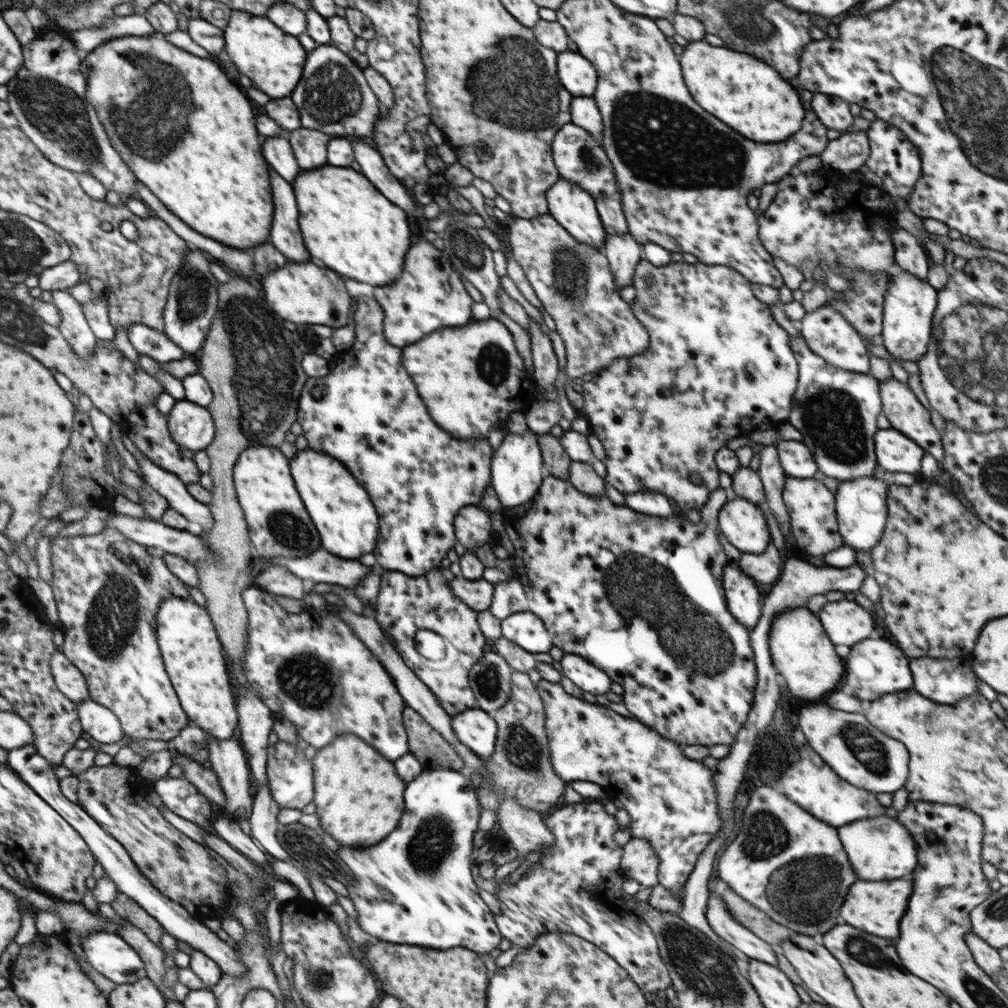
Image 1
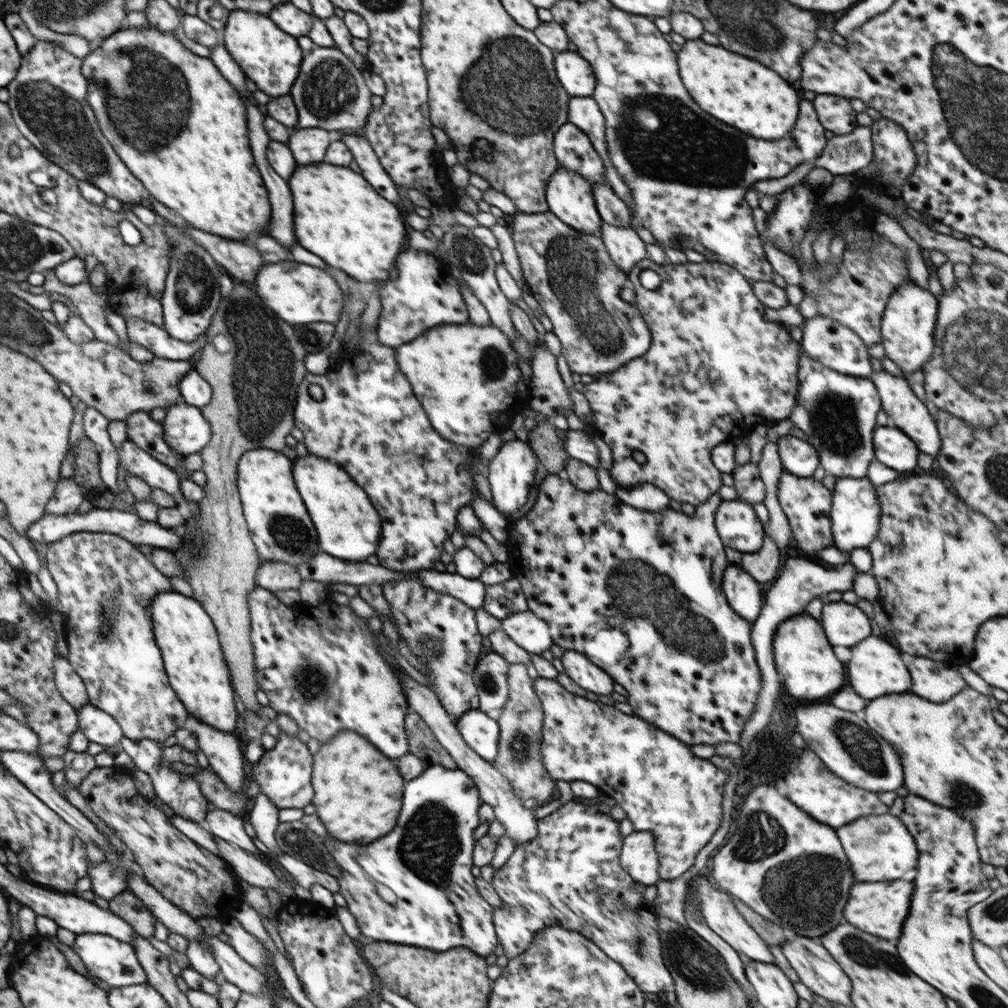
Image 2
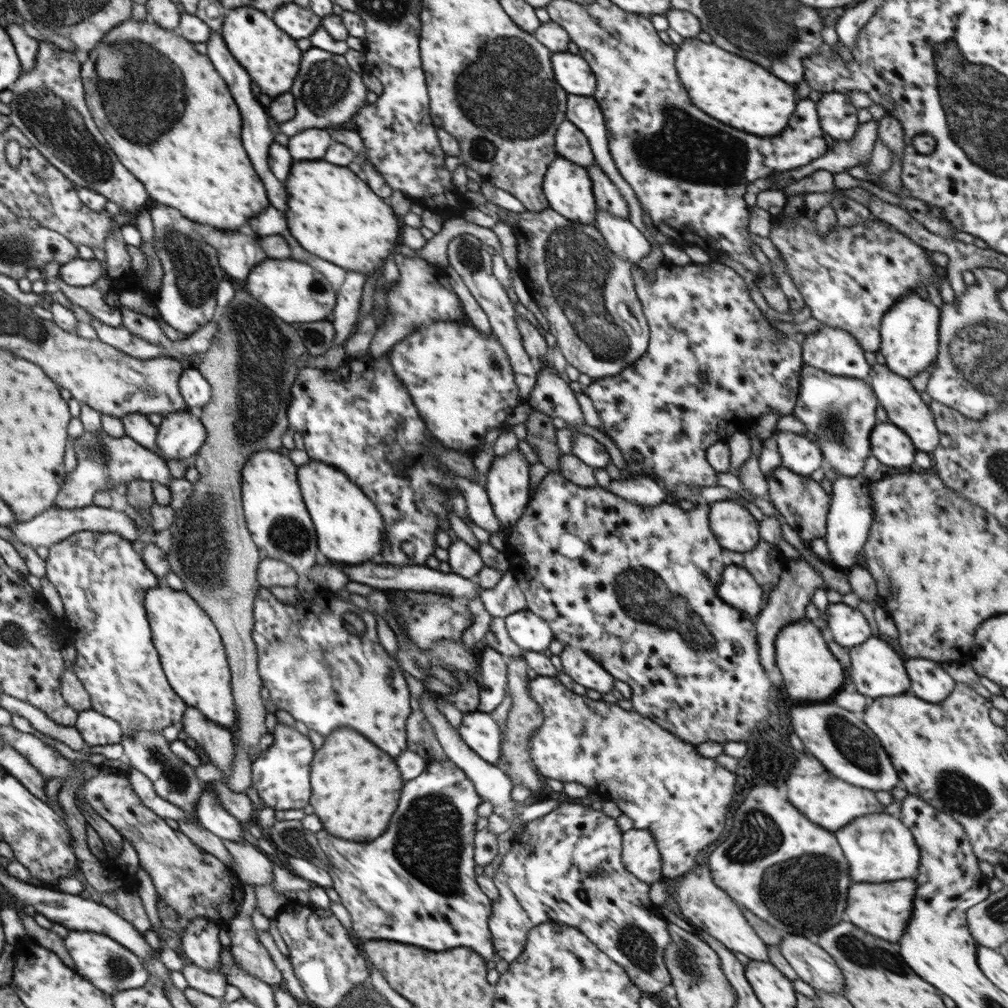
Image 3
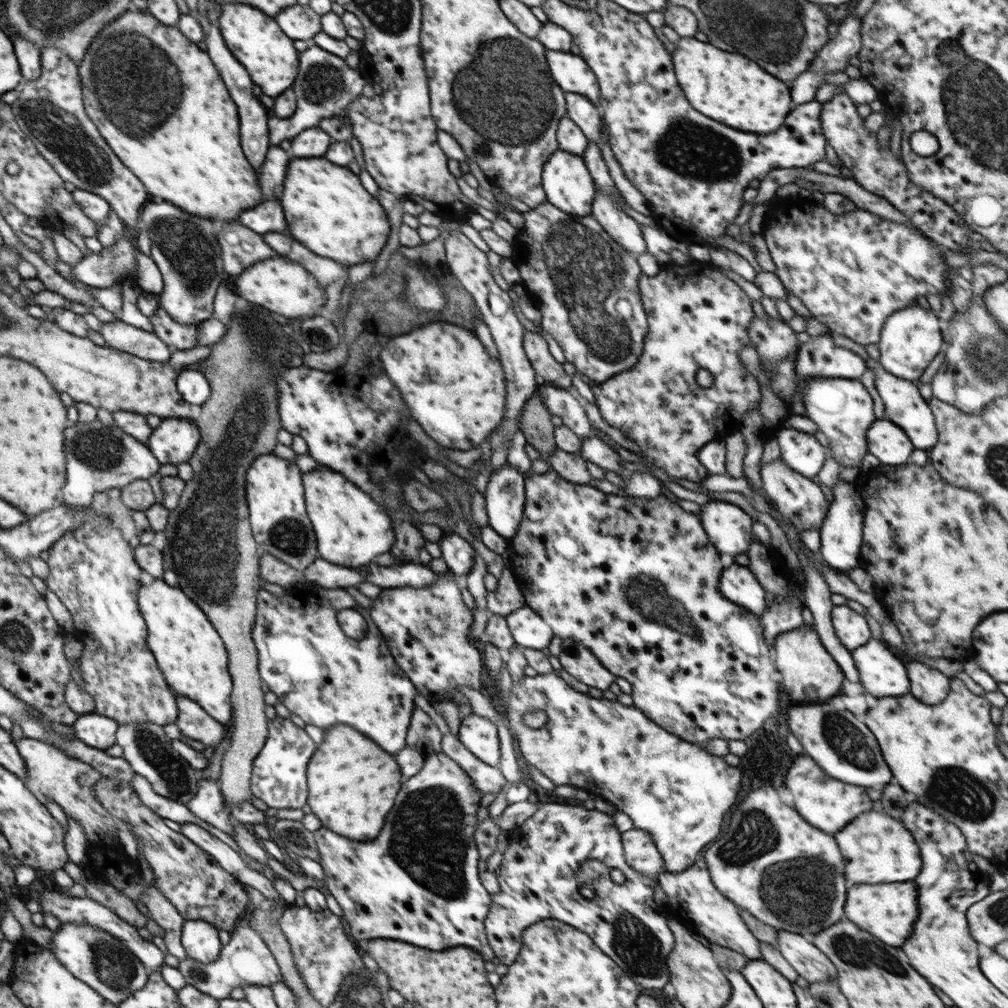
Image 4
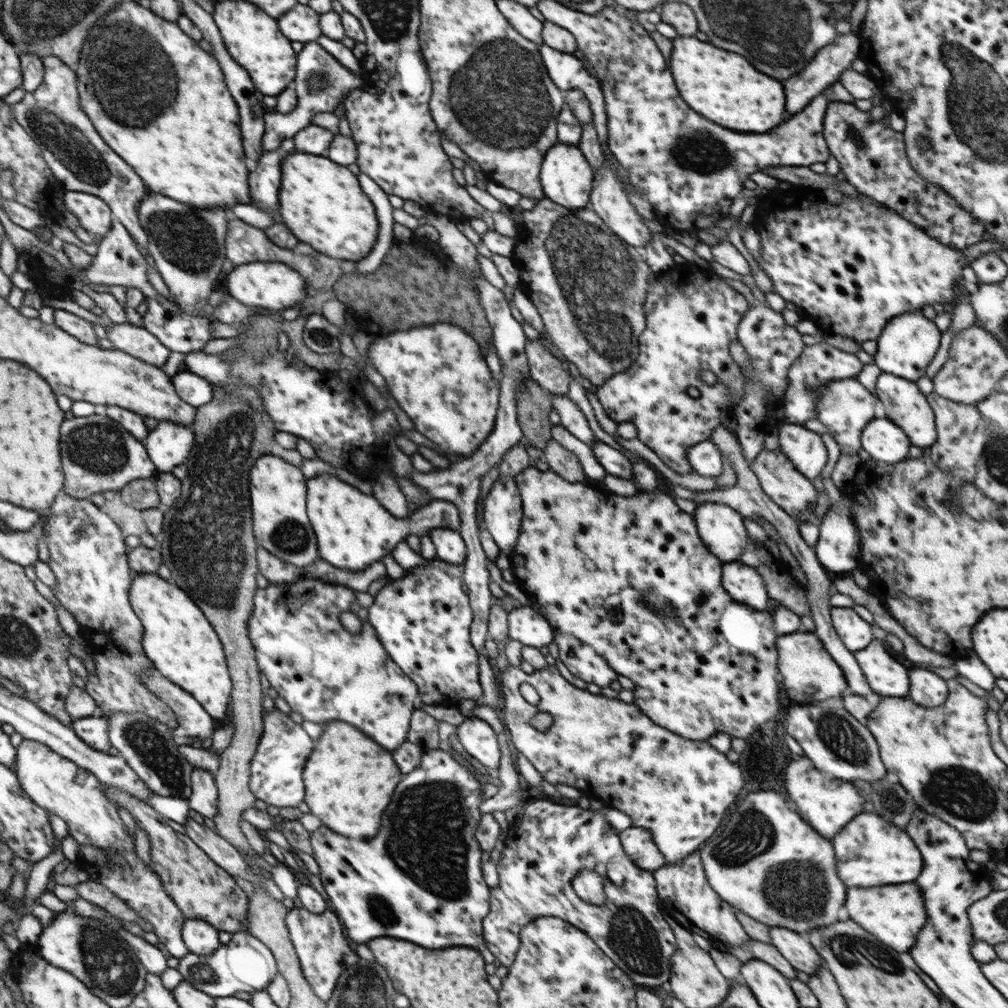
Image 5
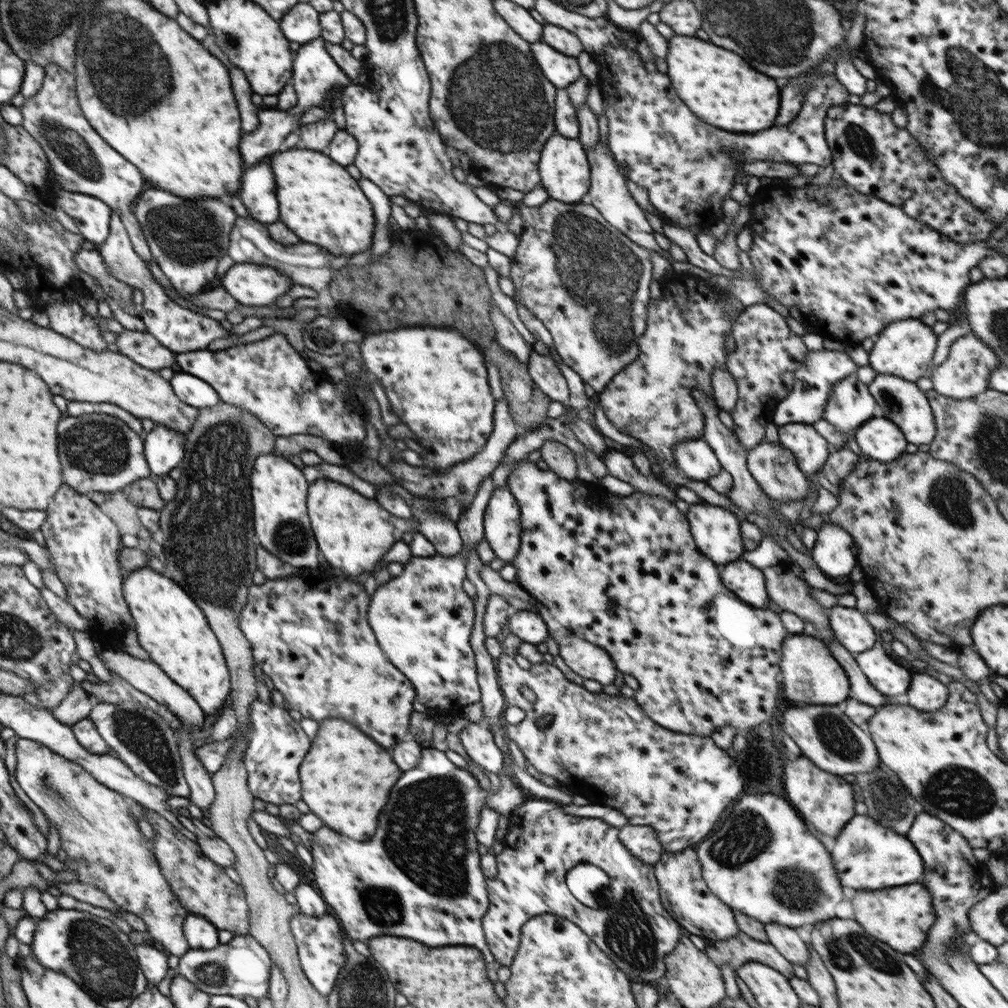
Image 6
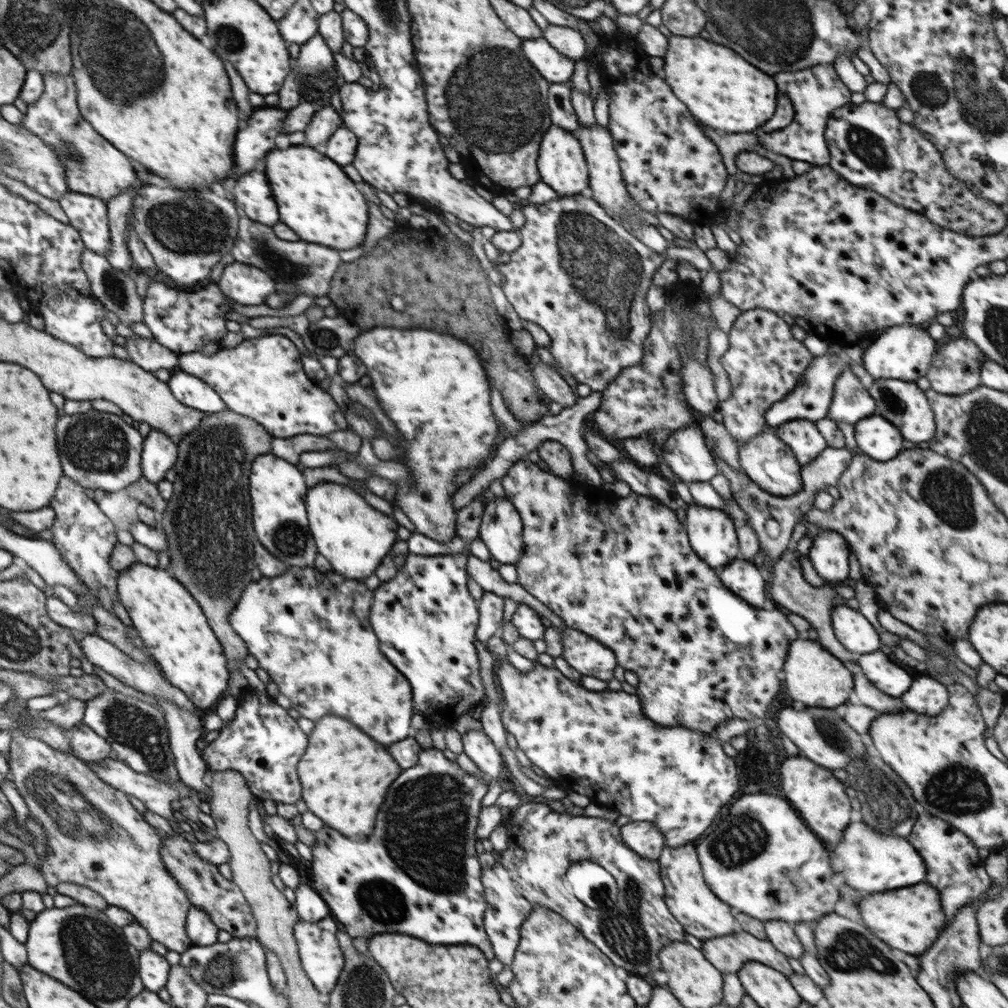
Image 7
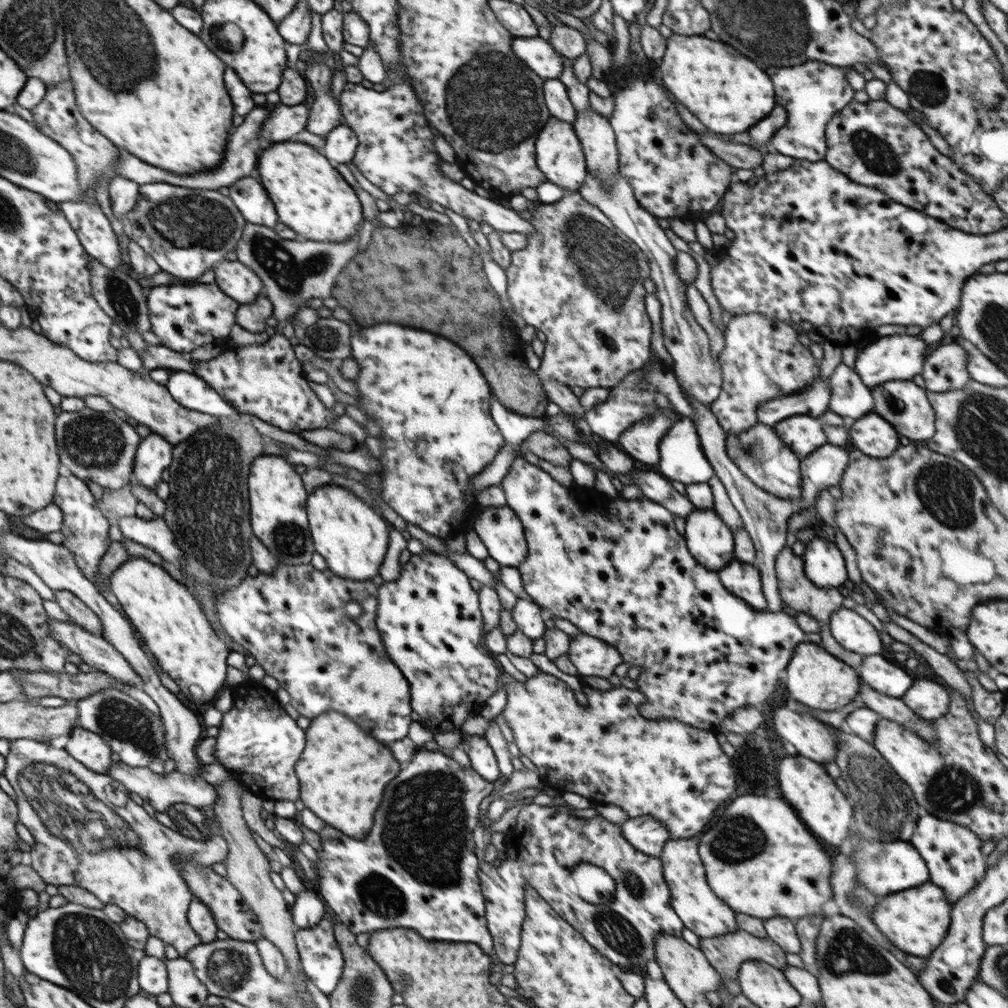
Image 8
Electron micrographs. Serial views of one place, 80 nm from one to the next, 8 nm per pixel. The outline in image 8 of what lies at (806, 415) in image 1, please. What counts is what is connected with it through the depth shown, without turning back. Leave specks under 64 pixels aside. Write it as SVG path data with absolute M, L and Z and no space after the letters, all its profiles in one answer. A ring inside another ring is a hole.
M841 363L829 377L831 397L829 410L843 418L862 418L872 410L872 393L860 375Z

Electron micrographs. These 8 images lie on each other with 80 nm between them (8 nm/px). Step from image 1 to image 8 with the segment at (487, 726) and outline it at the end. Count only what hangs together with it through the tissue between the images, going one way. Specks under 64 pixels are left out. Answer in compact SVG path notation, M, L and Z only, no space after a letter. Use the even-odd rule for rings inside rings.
M470 735L462 741L462 746L471 760L471 770L480 773L490 783L501 777L495 752L484 736Z

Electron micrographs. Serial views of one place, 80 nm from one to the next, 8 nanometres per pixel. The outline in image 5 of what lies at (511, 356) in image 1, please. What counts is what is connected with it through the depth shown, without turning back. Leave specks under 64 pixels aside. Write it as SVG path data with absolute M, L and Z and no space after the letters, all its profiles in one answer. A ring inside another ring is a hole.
M434 324L434 326L428 326L428 328L414 328L414 330L408 330L408 332L386 334L376 336L376 339L368 347L366 354L368 358L372 360L372 364L376 370L385 378L388 392L390 392L389 396L398 400L400 408L410 416L410 420L412 420L414 426L416 426L414 430L420 434L424 434L426 438L430 438L430 440L432 440L434 444L437 444L444 452L470 456L492 433L499 407L501 387L499 387L499 382L496 382L496 379L492 380L492 376L490 376L490 368L488 368L488 364L486 364L486 360L484 360L486 354L480 352L482 349L475 339L466 334L464 330L460 330L458 326L452 326L452 324Z

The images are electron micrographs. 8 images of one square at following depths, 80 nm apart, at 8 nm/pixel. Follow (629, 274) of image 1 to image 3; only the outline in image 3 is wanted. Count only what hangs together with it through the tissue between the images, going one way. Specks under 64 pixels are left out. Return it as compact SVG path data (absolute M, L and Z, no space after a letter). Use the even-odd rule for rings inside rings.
M598 206L594 225L616 256L637 264L650 254L649 240L628 218L618 218Z

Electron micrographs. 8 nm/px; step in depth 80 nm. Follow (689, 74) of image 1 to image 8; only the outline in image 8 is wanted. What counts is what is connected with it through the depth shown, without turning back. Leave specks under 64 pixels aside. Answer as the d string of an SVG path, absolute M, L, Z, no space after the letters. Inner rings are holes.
M676 33L667 38L667 46L658 67L664 84L708 130L718 134L746 132L774 110L770 76L732 46Z

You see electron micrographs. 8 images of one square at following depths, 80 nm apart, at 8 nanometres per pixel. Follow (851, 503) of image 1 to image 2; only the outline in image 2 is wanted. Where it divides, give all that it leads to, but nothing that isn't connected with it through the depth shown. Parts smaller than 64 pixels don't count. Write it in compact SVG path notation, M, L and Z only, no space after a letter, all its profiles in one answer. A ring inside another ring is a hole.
M868 477L864 478L840 478L837 479L834 490L832 491L831 521L833 534L833 548L838 554L837 561L841 558L840 554L847 552L850 554L855 548L868 548L870 543L876 538L880 528L880 517L883 514L879 492L877 486L872 484Z

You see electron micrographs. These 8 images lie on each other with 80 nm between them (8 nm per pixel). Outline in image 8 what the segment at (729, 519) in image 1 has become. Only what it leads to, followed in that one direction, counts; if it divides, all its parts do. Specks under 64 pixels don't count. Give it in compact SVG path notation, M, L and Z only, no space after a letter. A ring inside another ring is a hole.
M692 509L685 516L685 533L688 550L692 556L702 564L704 568L711 571L724 569L735 558L735 542L731 528L712 509Z

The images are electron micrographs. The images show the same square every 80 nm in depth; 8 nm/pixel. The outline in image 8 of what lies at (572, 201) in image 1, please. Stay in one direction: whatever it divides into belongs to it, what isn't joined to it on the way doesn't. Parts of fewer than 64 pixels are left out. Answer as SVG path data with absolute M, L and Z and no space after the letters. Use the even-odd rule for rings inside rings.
M553 116L539 132L535 142L538 168L546 175L547 181L560 186L564 192L575 192L584 184L588 175L585 154L573 125Z

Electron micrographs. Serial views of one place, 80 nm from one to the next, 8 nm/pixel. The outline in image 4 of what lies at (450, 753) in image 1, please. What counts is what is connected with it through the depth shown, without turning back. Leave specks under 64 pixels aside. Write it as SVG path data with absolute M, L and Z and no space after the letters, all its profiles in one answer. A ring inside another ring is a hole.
M416 706L407 730L406 744L426 757L442 751L441 737L442 734L432 718Z

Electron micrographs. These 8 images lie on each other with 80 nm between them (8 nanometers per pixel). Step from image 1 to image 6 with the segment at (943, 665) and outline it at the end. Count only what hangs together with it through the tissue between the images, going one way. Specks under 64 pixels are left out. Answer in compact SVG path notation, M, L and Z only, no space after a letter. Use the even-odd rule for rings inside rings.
M913 672L908 687L908 704L922 712L940 710L948 700L949 688L928 673Z

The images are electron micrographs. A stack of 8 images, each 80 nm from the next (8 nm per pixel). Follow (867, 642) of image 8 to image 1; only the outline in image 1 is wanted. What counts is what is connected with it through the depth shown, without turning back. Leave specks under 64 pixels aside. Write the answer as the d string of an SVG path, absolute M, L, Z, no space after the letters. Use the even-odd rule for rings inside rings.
M855 600L827 601L817 614L829 639L835 644L859 643L875 635L876 626L871 611Z

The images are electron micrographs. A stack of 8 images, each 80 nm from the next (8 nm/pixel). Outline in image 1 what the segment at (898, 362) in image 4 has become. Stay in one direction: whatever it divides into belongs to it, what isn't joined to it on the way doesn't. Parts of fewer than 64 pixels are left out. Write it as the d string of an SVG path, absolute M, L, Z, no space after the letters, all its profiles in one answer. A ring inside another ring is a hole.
M901 269L895 272L884 298L882 333L879 338L893 359L918 362L924 358L932 342L933 316L936 310L937 291L927 280Z

